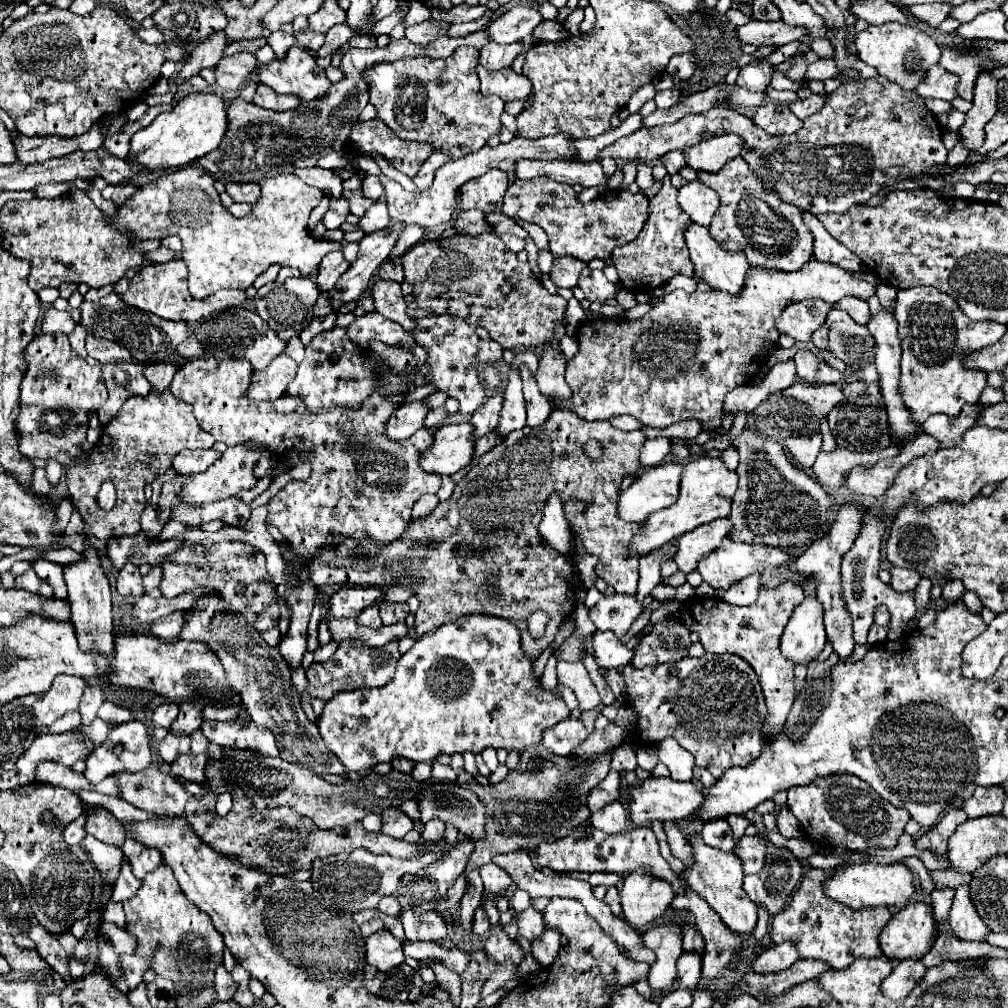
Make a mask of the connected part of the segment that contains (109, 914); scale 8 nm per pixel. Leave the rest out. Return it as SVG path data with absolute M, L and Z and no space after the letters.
M108 902L108 906L106 906L106 912L104 912L104 920L106 922L112 922L112 924L116 924L116 926L120 926L120 928L124 928L124 924L126 924L126 920L124 920L124 910L122 910L122 906L118 904L118 902Z

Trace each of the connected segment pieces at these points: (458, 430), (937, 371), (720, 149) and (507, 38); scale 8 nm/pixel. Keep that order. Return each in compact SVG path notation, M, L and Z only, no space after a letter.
M448 424L434 432L434 444L420 458L420 466L426 472L456 474L466 468L474 456L476 440L472 438L472 424Z
M932 286L898 290L894 316L898 320L898 334L902 340L900 392L906 408L912 410L918 432L922 432L920 426L928 414L944 412L954 418L966 404L976 404L986 386L986 374L964 366L968 356L966 350L992 346L1004 336L1006 326L998 322L974 322L966 318L950 296L934 290Z
M724 134L710 140L704 140L696 146L684 148L686 164L694 170L708 170L718 172L728 160L740 154L742 138L736 134Z
M516 6L486 26L488 38L496 44L514 44L532 34L542 22L540 12L534 6Z

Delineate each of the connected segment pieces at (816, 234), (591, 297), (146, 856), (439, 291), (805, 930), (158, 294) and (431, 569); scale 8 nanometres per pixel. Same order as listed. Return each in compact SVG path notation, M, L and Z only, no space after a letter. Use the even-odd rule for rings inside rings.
M804 212L804 224L808 226L808 230L814 238L814 258L816 260L836 264L844 270L860 270L862 268L862 260L854 252L850 252L844 244L840 244L836 238L832 238L816 216Z
M590 268L582 270L578 286L586 294L588 302L600 302L600 304L606 304L610 298L616 298L620 292L620 286L612 284L602 270L590 270Z
M126 832L122 852L124 852L126 860L132 864L132 872L140 880L148 872L156 870L156 866L162 864L162 858L160 858L160 854L156 854L156 850L148 850L148 846L140 846L140 842L136 842L136 838L132 838L132 834L128 834L128 832Z
M484 232L478 236L422 240L402 256L402 268L404 268L404 282L412 284L412 296L418 308L434 314L460 316L470 326L482 326L504 348L540 346L542 342L552 340L552 330L564 320L568 302L560 294L550 294L532 276L528 262L518 262L516 254L510 252L502 242L502 238L498 238L498 234L492 232Z
M800 882L800 888L796 888L790 904L786 910L774 916L770 922L768 938L772 944L780 942L792 942L800 954L800 958L814 958L824 960L832 968L846 968L852 958L864 956L864 958L876 958L882 954L880 950L880 930L890 922L892 912L888 908L864 908L864 910L852 910L850 906L844 906L842 902L832 902L824 894L824 890L812 890L814 884L820 882Z
M170 260L166 264L158 264L158 266L146 266L144 270L140 270L132 280L130 280L130 288L126 294L122 294L122 302L144 310L144 312L152 312L160 318L166 320L182 320L182 322L198 322L204 318L204 302L194 300L188 291L188 269L182 260Z
M554 410L544 422L544 426L524 426L522 430L514 430L508 434L500 444L496 444L492 450L488 450L480 460L468 470L468 474L456 484L452 496L446 502L440 502L436 510L424 518L410 520L404 528L404 536L396 538L396 542L388 542L382 548L372 542L372 538L342 538L340 544L330 546L328 550L320 550L316 558L312 558L308 568L308 582L314 586L342 586L346 582L354 582L360 586L378 586L378 588L390 588L396 584L408 584L414 594L420 600L418 612L416 612L416 634L428 634L430 630L438 630L444 626L444 622L452 622L460 616L482 612L492 614L498 618L504 618L512 622L520 630L522 638L522 650L528 658L538 658L546 648L552 646L560 626L568 620L572 614L570 600L572 600L572 586L582 588L580 572L578 572L578 560L572 554L560 554L550 544L540 546L540 522L544 516L544 506L548 504L550 496L556 494L562 500L562 510L568 520L570 532L574 536L580 536L582 546L588 554L598 556L596 574L606 584L612 584L616 592L634 594L638 588L638 562L642 556L628 554L628 542L636 534L640 534L642 524L636 522L624 522L618 514L618 500L620 500L620 484L626 474L626 470L632 470L632 456L638 456L644 436L636 432L624 432L614 428L608 420L596 420L588 422L582 418L576 418L572 410ZM590 438L596 438L604 444L604 454L598 460L590 460L582 452L582 444ZM472 542L472 546L488 546L492 550L490 554L484 554L484 558L452 558L452 546L464 546ZM488 574L500 574L496 578L500 594L488 594L484 590L484 582L488 582ZM534 610L546 610L550 616L548 632L542 636L542 640L536 640L528 634L526 618Z

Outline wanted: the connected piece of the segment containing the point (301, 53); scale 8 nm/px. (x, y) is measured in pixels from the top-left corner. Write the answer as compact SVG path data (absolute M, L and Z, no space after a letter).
M292 46L284 58L274 58L260 66L258 78L278 94L296 94L302 102L320 98L330 88L324 68L320 68L316 58L300 46Z

